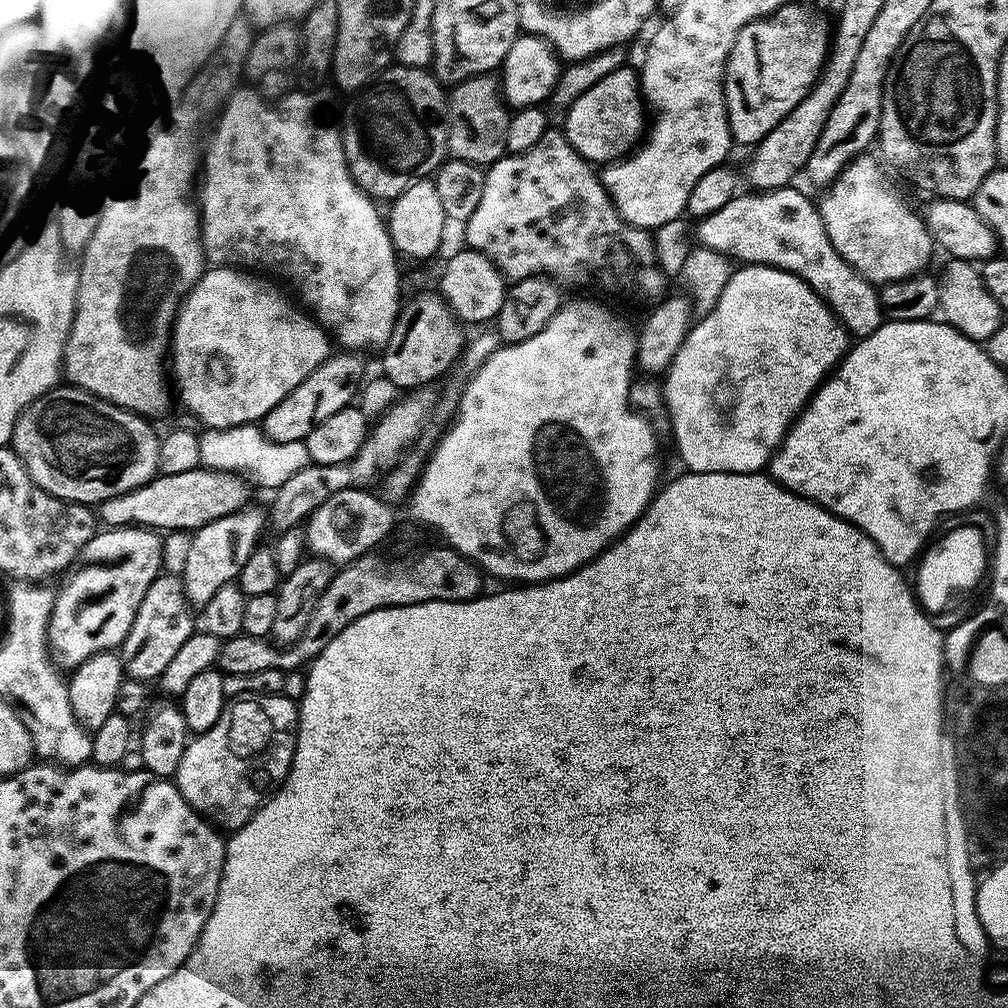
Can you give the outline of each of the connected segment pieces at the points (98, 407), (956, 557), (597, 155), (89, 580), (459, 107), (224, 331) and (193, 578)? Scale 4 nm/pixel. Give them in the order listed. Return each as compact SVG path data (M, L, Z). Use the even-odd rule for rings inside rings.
M57 386L24 409L12 431L10 447L42 490L71 504L99 506L103 500L118 498L156 479L160 472L158 450L161 437L156 436L148 424L151 423L145 417L127 412L117 404L107 404L86 390Z
M965 522L948 531L942 538L935 540L923 551L917 563L916 578L912 588L917 603L929 615L935 616L942 611L956 594L972 589L986 570L988 554L986 540L979 525Z
M628 66L616 68L602 82L590 86L582 98L566 109L562 123L564 136L574 150L596 166L627 157L641 143L646 132L646 101L640 90L640 77Z
M125 526L120 529L105 529L92 536L81 552L81 566L70 575L70 580L58 592L55 606L48 622L48 645L57 665L67 670L80 667L94 654L117 649L137 616L138 606L146 596L150 583L162 572L163 539L159 533L142 526Z
M485 74L483 76L471 76L468 80L459 81L456 88L451 90L447 97L447 117L448 117L448 147L447 155L453 160L470 162L487 166L499 160L501 156L508 152L506 142L506 130L508 129L508 117L510 115L509 105L506 103L502 84L499 79L495 80L495 75Z
M239 268L207 269L185 296L176 312L174 331L170 337L170 372L176 375L174 388L180 391L185 410L193 412L205 424L205 429L240 430L263 421L266 413L274 411L278 402L282 402L282 398L286 398L298 382L305 380L328 359L328 333L307 311L296 312L295 307L297 305L271 279Z
M255 506L240 508L234 514L228 514L226 518L218 518L206 526L195 529L190 542L190 554L187 555L187 563L182 579L184 592L188 596L189 605L203 606L218 594L227 584L233 583L239 577L242 566L246 566L246 558L257 551L260 540L260 531L264 524L269 523L270 516Z

